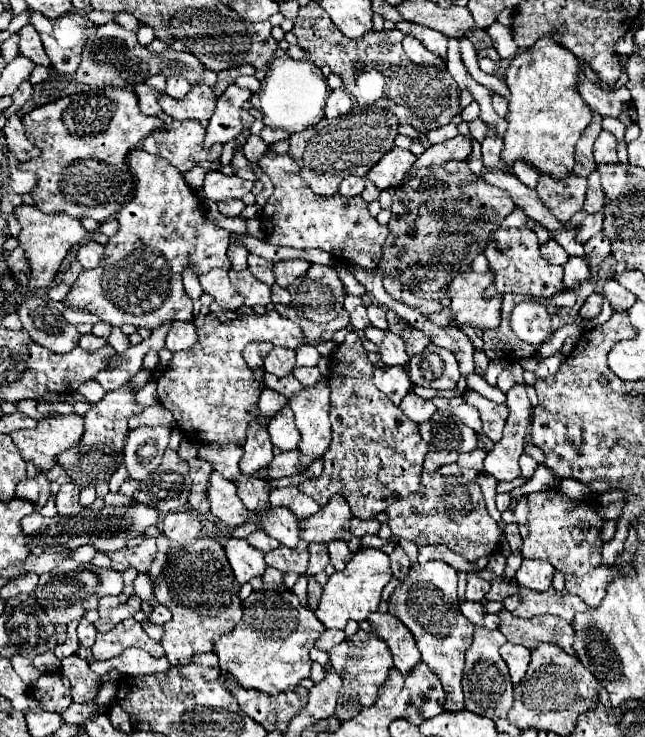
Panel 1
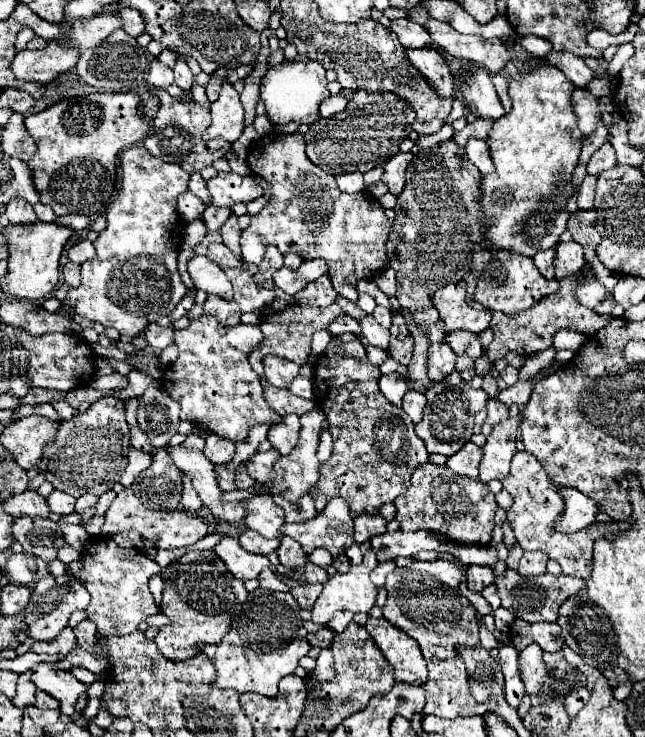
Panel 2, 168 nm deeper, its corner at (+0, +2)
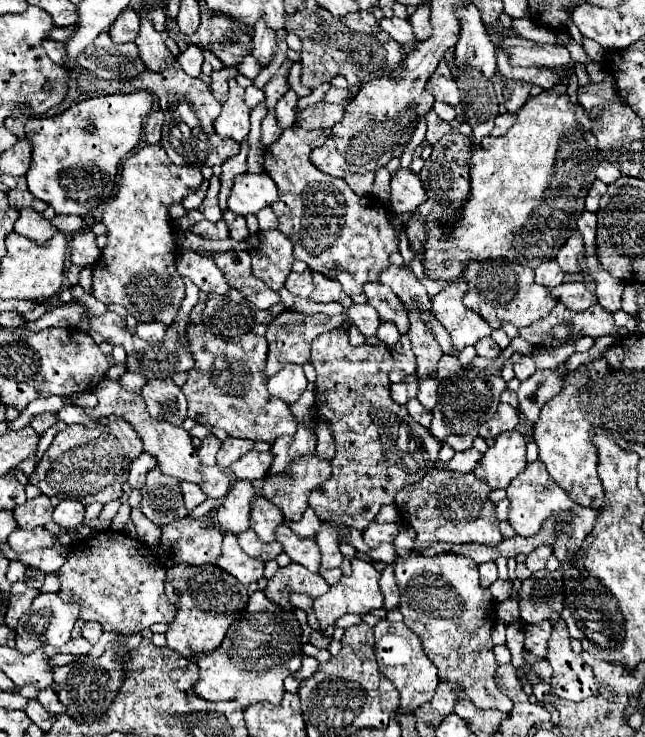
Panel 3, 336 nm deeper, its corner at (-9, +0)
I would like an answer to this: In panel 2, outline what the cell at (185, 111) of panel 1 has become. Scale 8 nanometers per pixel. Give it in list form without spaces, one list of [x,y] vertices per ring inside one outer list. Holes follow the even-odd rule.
[[[152,59],[152,61],[150,61],[148,85],[152,85],[152,87],[162,87],[162,89],[166,89],[170,95],[184,97],[184,91],[178,89],[178,85],[174,83],[174,73],[172,73],[172,69],[170,69],[168,65],[160,63],[158,59]]]

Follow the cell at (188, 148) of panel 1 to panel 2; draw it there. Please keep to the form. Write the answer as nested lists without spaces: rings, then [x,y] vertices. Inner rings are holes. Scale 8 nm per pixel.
[[[152,87],[150,93],[160,99],[158,117],[154,121],[150,121],[150,133],[144,139],[144,147],[150,153],[154,153],[156,157],[160,157],[162,161],[182,165],[182,169],[186,169],[188,173],[196,173],[202,167],[208,167],[214,159],[224,157],[230,151],[230,143],[228,141],[222,141],[222,139],[204,141],[202,139],[202,133],[210,125],[210,111],[206,107],[198,105],[192,97],[188,97],[188,99],[170,97],[164,89],[158,89],[158,87]]]

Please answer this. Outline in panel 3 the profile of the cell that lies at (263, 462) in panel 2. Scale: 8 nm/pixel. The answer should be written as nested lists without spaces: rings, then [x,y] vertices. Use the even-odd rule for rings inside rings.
[[[249,451],[241,459],[237,459],[231,465],[231,471],[237,475],[237,479],[249,479],[249,481],[261,481],[267,479],[267,471],[273,463],[273,455],[267,451]]]

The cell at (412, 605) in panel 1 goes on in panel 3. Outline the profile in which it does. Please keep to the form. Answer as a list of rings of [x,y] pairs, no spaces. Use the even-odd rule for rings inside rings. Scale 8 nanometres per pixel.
[[[443,553],[437,557],[423,557],[423,555],[397,557],[395,579],[401,591],[399,609],[405,617],[403,623],[421,639],[427,657],[439,669],[439,687],[431,699],[431,707],[443,717],[447,717],[449,713],[453,713],[455,703],[467,697],[479,709],[497,709],[509,713],[513,703],[511,699],[507,699],[507,695],[503,695],[503,691],[499,691],[499,687],[495,687],[495,677],[493,677],[497,671],[497,661],[491,643],[491,627],[495,623],[493,597],[489,589],[483,589],[479,585],[477,563],[465,559],[463,555],[451,555],[451,553]]]

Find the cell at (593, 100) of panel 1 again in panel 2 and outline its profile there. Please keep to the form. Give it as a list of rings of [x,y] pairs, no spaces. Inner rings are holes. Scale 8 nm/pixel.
[[[550,51],[544,55],[544,59],[558,67],[574,85],[578,87],[586,87],[586,83],[594,77],[594,73],[586,67],[582,57],[576,57],[572,53],[562,53],[562,51]]]

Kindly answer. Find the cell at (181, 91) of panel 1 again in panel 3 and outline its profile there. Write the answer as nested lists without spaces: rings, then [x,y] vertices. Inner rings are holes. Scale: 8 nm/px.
[[[187,47],[183,53],[179,53],[177,61],[181,63],[183,71],[191,77],[199,77],[201,75],[201,65],[203,65],[203,51],[199,47]]]

